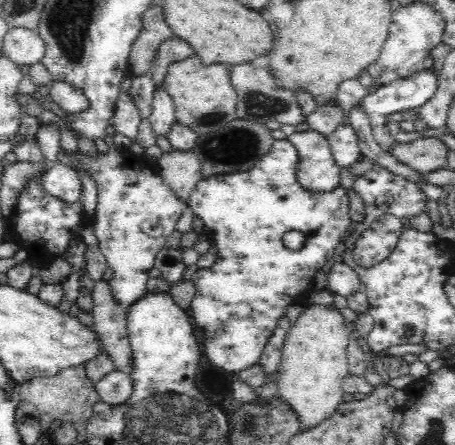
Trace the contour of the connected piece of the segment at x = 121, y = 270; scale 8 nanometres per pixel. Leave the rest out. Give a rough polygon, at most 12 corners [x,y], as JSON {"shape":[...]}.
{"shape":[[129,148],[65,151],[97,194],[93,230],[129,309],[188,204]]}

